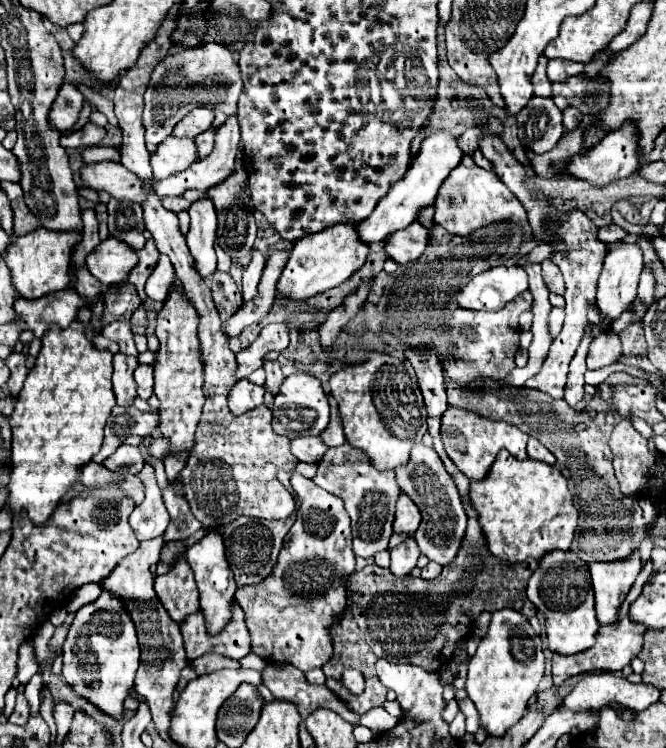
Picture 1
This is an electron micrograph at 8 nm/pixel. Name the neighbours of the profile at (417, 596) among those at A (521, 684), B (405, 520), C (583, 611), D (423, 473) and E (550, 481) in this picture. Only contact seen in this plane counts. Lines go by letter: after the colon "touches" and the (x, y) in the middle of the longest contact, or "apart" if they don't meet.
A: touches (512, 609)
B: apart
C: touches (526, 587)
D: touches (463, 539)
E: touches (487, 547)

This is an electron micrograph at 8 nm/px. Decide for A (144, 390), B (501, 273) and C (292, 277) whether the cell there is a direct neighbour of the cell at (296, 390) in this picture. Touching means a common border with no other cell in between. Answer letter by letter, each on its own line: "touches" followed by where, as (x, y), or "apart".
A: apart
B: apart
C: apart

